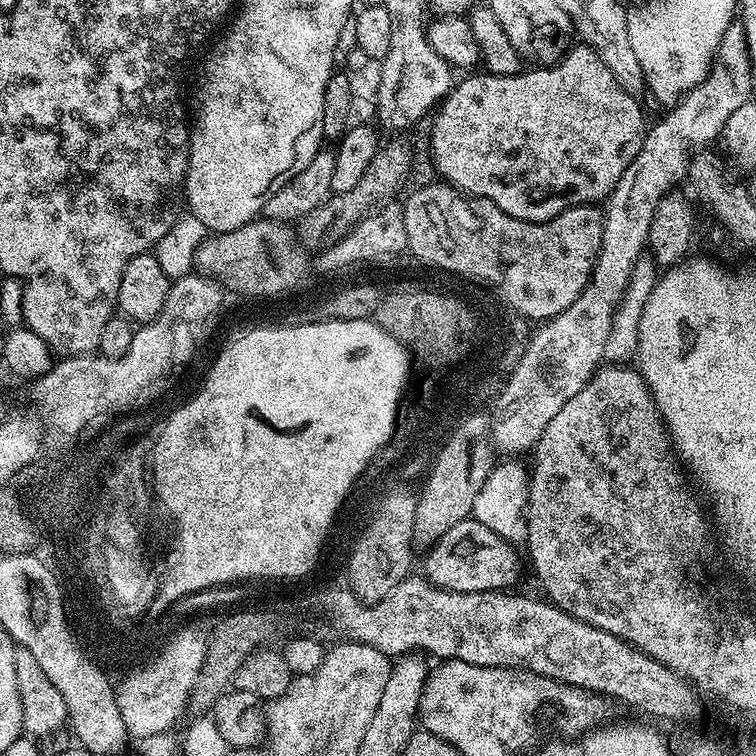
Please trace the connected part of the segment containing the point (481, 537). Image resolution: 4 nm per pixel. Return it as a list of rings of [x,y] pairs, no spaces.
[[[471,518],[458,522],[458,526],[450,526],[446,534],[439,536],[435,544],[427,549],[428,561],[422,569],[423,575],[431,580],[436,586],[462,586],[466,592],[495,592],[507,589],[507,584],[512,583],[516,578],[516,572],[520,566],[520,560],[516,557],[517,549],[507,544],[500,536],[494,534],[482,522]]]

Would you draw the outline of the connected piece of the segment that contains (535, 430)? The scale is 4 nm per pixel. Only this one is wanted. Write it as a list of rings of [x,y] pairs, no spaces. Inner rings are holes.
[[[738,34],[726,35],[716,52],[708,77],[693,92],[688,92],[684,99],[669,111],[672,112],[669,116],[664,117],[653,128],[651,125],[647,129],[644,145],[626,170],[626,174],[622,174],[618,186],[608,197],[606,207],[603,209],[604,233],[600,252],[596,256],[596,264],[592,267],[592,277],[589,278],[582,294],[569,308],[562,310],[562,314],[558,314],[553,320],[543,321],[537,327],[540,329],[537,332],[535,329],[531,333],[525,352],[511,369],[512,377],[509,378],[508,385],[501,390],[500,397],[496,400],[496,409],[490,412],[492,443],[499,451],[501,448],[504,452],[525,451],[524,453],[527,453],[535,448],[550,418],[554,418],[554,414],[558,414],[558,410],[562,410],[562,406],[566,406],[566,402],[570,402],[570,398],[574,398],[574,394],[578,394],[578,390],[582,390],[582,386],[586,386],[588,381],[596,375],[605,359],[604,351],[606,342],[610,338],[612,319],[616,309],[619,308],[621,300],[629,295],[636,266],[645,255],[650,222],[654,222],[654,212],[658,210],[658,204],[662,202],[664,196],[677,187],[676,183],[680,179],[683,181],[687,177],[688,165],[693,153],[707,149],[711,140],[719,141],[727,119],[734,110],[740,106],[746,106],[753,99],[752,77],[754,77],[754,71],[751,68],[746,41]]]

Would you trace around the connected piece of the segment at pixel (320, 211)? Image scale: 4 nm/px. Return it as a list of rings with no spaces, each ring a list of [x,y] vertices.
[[[406,140],[388,141],[380,148],[378,154],[370,162],[369,169],[366,170],[365,177],[354,186],[354,190],[347,191],[346,194],[333,193],[320,206],[316,207],[301,221],[300,237],[301,241],[308,246],[318,244],[328,235],[334,224],[338,221],[339,231],[347,232],[352,229],[358,221],[362,221],[371,215],[376,208],[391,201],[393,196],[404,182],[404,176],[410,170],[412,154],[410,144]]]

